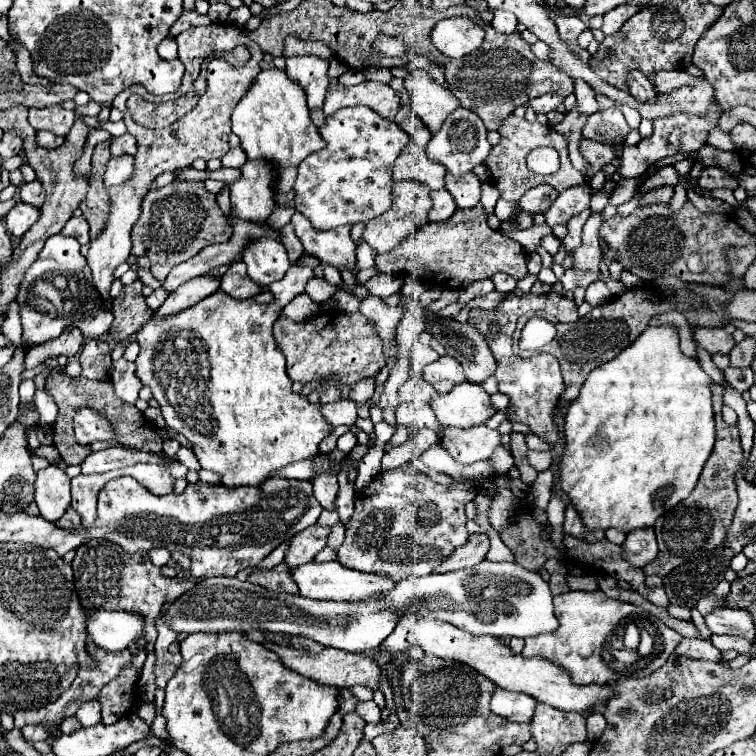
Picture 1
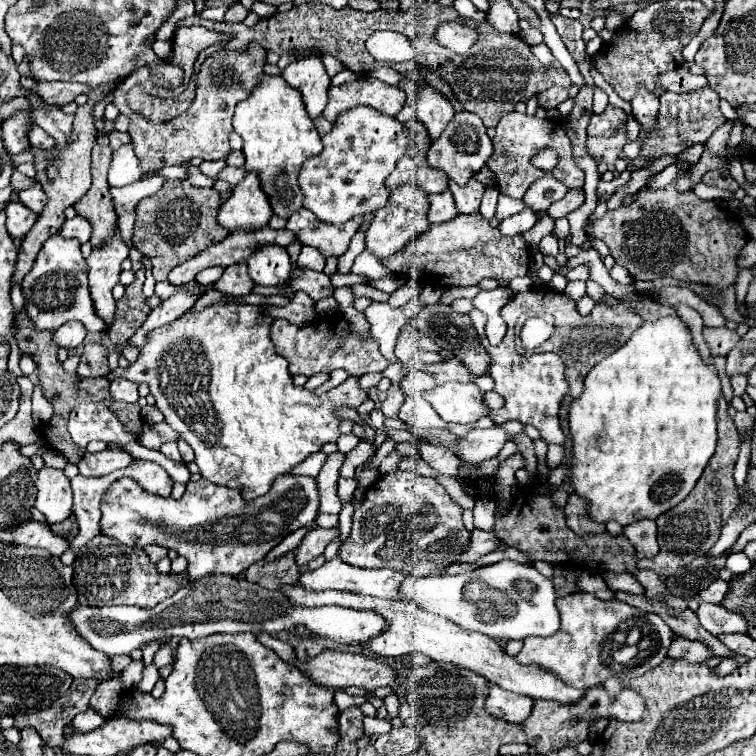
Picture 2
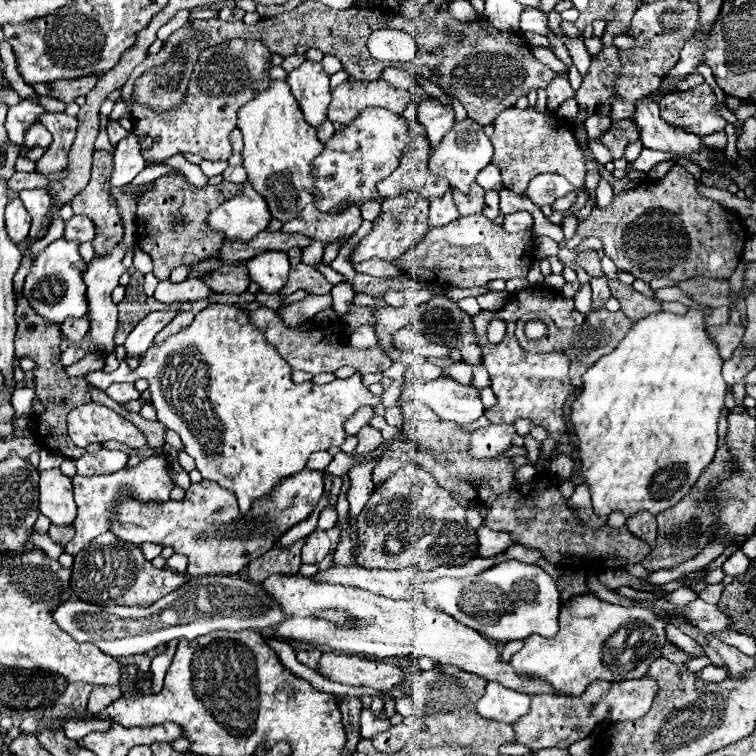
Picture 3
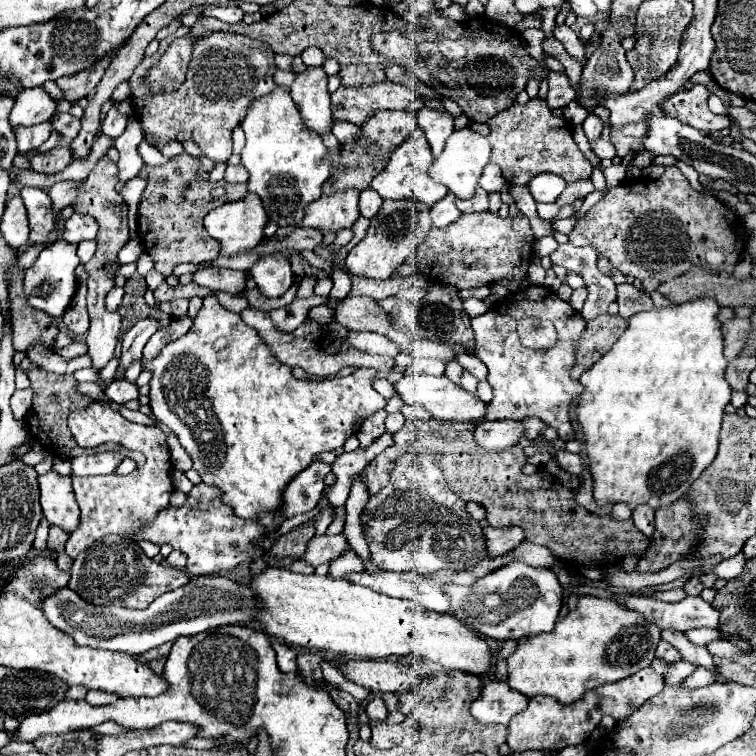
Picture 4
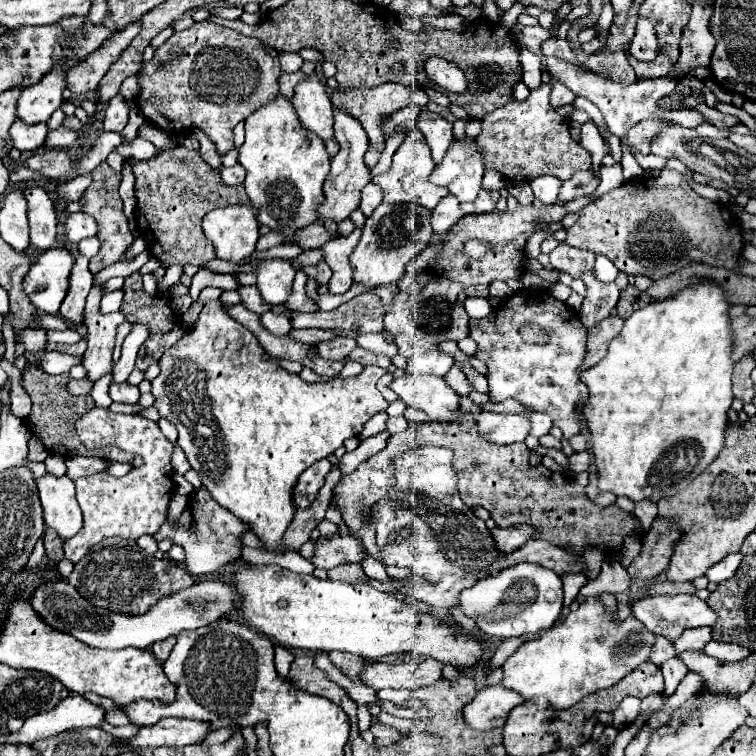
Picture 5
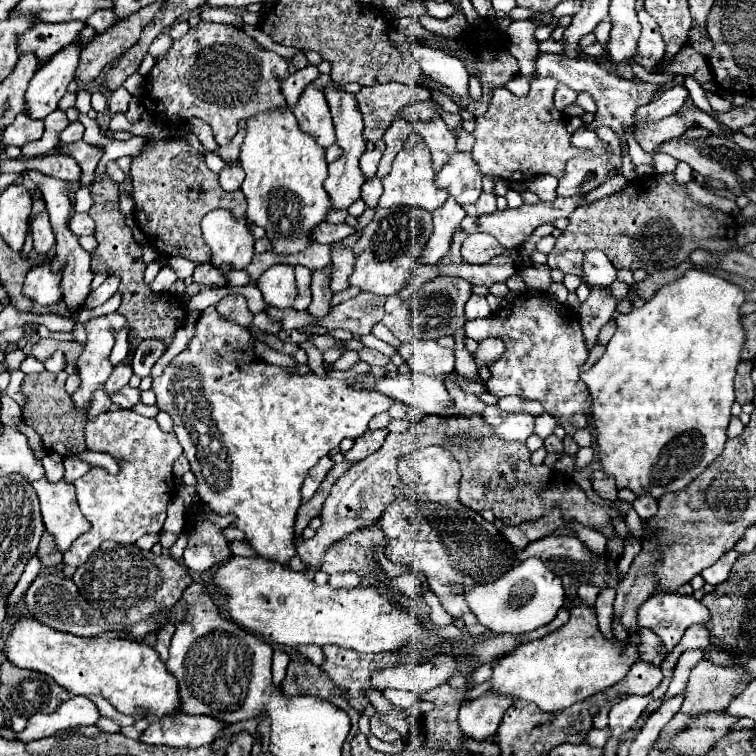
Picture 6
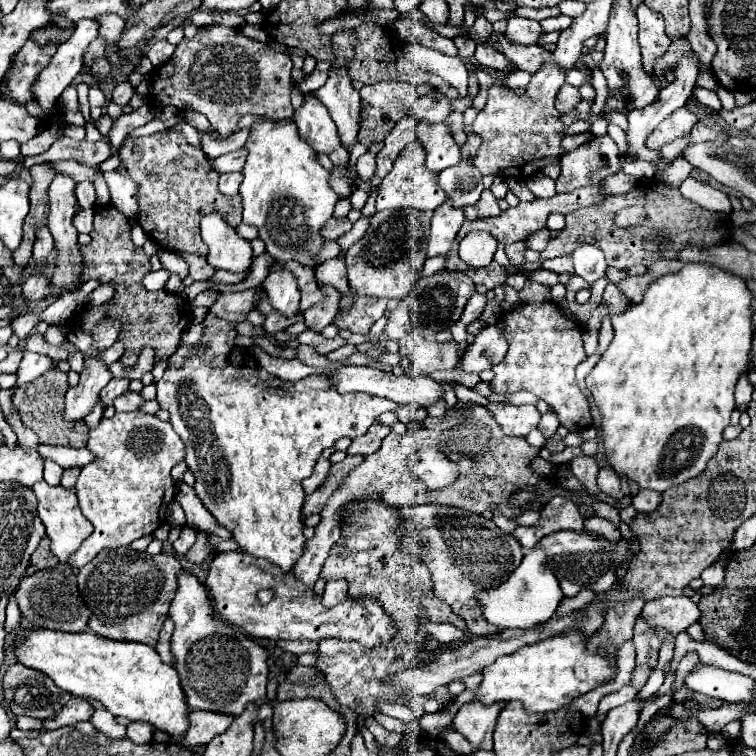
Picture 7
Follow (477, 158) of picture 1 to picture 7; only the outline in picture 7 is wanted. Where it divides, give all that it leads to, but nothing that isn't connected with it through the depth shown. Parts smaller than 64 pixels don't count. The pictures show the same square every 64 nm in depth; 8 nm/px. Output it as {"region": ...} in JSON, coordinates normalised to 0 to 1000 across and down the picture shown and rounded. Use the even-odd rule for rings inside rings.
{"region":[[[608,212],[603,220],[595,220],[579,230],[579,243],[598,265],[601,275],[614,275],[630,270],[638,257],[638,230],[630,228],[630,220],[622,212]]]}

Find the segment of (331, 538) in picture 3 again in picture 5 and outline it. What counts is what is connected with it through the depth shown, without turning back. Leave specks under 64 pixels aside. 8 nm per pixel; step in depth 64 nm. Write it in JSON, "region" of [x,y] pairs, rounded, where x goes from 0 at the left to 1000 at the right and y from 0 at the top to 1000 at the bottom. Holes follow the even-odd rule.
{"region":[[[444,709],[421,720],[413,746],[418,751],[442,754],[452,746],[479,746],[481,735],[481,720],[474,709]]]}

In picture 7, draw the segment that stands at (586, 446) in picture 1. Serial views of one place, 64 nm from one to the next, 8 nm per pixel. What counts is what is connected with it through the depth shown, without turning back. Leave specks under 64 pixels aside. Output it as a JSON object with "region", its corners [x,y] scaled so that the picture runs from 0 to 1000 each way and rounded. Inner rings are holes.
{"region":[[[907,347],[902,357],[892,362],[878,362],[868,368],[852,386],[852,397],[841,405],[833,405],[825,415],[810,418],[810,431],[812,431],[812,450],[807,452],[804,463],[796,468],[786,489],[775,500],[778,516],[786,521],[788,534],[796,545],[796,582],[799,582],[799,595],[804,603],[807,616],[817,627],[828,627],[833,635],[841,635],[847,646],[860,646],[878,651],[889,643],[897,643],[907,638],[910,632],[923,630],[937,608],[947,601],[950,587],[955,582],[955,569],[966,561],[966,548],[971,542],[971,508],[981,495],[989,492],[992,487],[992,460],[995,460],[995,444],[997,444],[997,410],[995,410],[997,392],[987,381],[987,370],[981,365],[974,365],[958,354],[947,354],[944,349],[931,349],[931,347]]]}

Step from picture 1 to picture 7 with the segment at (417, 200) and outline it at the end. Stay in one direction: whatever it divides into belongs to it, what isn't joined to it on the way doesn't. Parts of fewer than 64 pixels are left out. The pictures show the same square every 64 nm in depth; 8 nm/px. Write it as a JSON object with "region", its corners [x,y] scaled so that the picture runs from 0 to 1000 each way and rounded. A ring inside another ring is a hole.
{"region":[[[508,278],[492,286],[484,310],[455,336],[460,354],[460,373],[463,381],[471,384],[471,392],[497,392],[513,397],[534,397],[534,392],[540,392],[548,373],[556,368],[563,344],[569,286],[571,286],[569,280],[556,280],[556,278]]]}

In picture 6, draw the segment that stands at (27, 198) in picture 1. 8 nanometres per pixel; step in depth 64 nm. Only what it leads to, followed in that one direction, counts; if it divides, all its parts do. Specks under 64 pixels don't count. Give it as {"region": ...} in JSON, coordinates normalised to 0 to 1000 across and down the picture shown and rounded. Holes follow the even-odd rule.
{"region":[[[56,280],[53,286],[48,286],[42,291],[40,304],[42,304],[42,312],[45,312],[45,331],[50,336],[63,336],[71,328],[71,310],[69,310],[69,302],[66,302],[63,283]]]}

